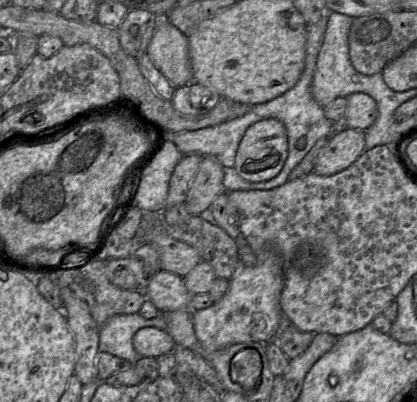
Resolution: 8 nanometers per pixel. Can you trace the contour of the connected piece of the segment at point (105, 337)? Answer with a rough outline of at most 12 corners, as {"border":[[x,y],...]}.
{"border":[[162,313],[111,317],[100,328],[99,352],[135,364],[133,336],[144,327],[167,330]]}

